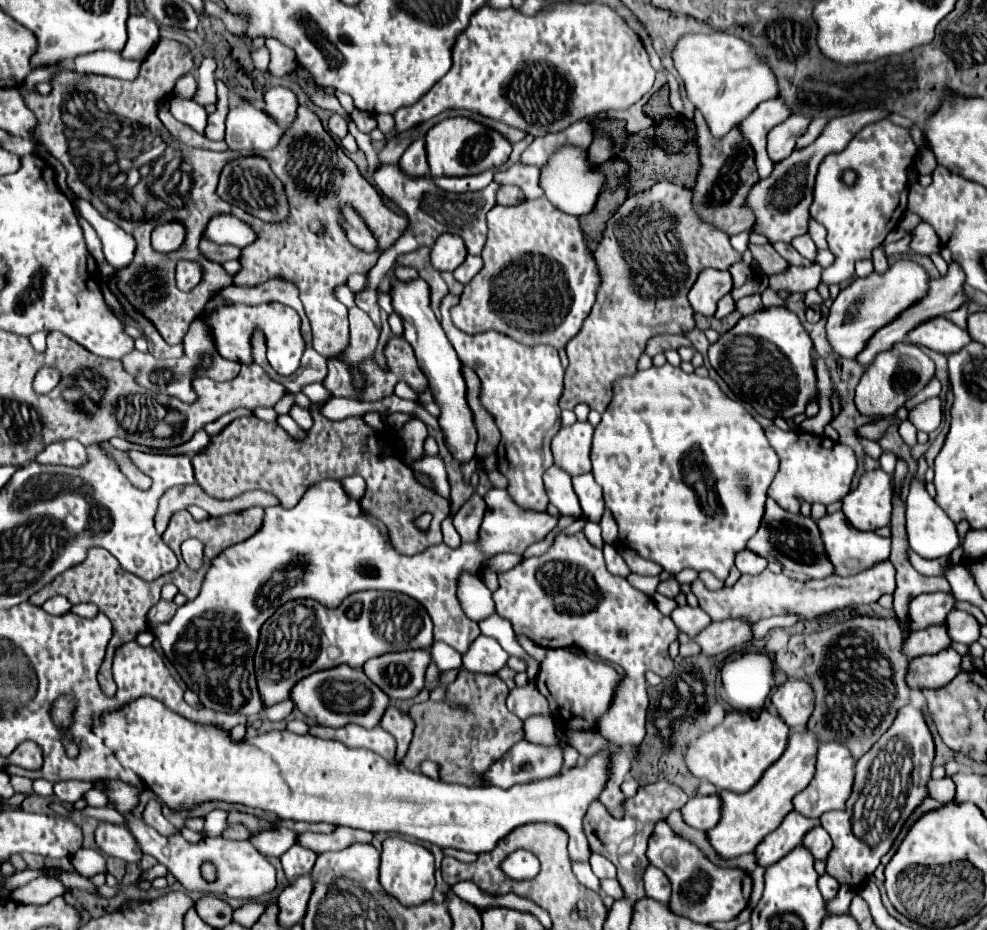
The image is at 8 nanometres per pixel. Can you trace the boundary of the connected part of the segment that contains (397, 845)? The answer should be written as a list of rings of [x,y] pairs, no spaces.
[[[399,836],[385,838],[381,846],[383,846],[383,850],[381,850],[381,884],[383,884],[383,888],[391,896],[395,896],[401,904],[407,904],[407,906],[417,906],[417,904],[431,900],[433,888],[435,888],[433,854],[425,846],[407,842]]]

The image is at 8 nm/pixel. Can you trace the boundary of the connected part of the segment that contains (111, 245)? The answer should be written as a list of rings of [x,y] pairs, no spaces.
[[[79,198],[77,200],[77,208],[81,212],[81,216],[95,228],[101,244],[103,244],[103,254],[105,260],[113,266],[113,268],[123,268],[133,260],[133,252],[135,252],[135,240],[121,230],[117,224],[113,224],[111,220],[103,218],[91,202]]]

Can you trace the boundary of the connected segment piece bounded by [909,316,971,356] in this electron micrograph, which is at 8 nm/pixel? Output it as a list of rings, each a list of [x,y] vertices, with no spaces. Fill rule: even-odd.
[[[941,316],[937,320],[929,320],[929,324],[921,324],[921,328],[915,328],[913,332],[909,332],[909,342],[949,356],[953,352],[959,352],[963,346],[967,346],[971,342],[971,338],[965,330],[961,330],[959,326],[955,326],[953,322],[949,322]]]

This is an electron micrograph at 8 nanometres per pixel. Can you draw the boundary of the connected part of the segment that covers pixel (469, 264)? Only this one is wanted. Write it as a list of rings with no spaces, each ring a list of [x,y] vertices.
[[[469,254],[469,256],[465,258],[465,262],[463,262],[453,274],[455,274],[455,278],[457,278],[461,284],[467,284],[467,282],[471,282],[473,276],[479,274],[481,268],[483,268],[481,256],[471,256],[471,254]]]

